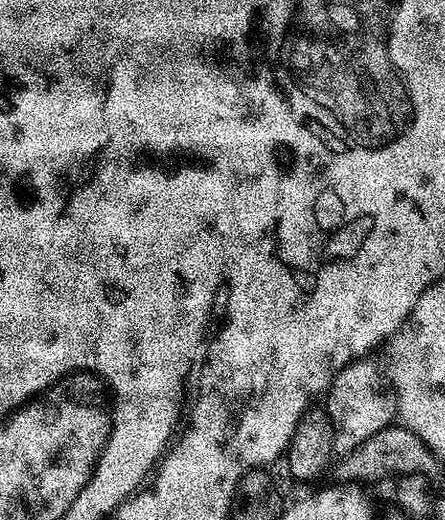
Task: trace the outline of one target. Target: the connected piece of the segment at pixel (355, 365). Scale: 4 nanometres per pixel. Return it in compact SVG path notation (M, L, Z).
M373 360L352 362L338 374L328 387L326 413L334 431L333 455L345 456L354 452L360 444L366 444L374 432L393 425L397 421L396 393L386 385L382 366Z

